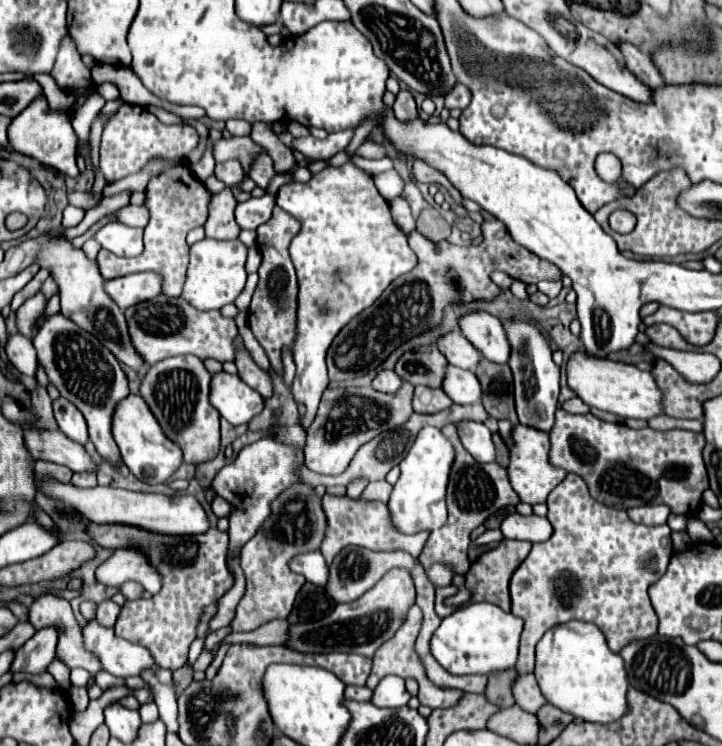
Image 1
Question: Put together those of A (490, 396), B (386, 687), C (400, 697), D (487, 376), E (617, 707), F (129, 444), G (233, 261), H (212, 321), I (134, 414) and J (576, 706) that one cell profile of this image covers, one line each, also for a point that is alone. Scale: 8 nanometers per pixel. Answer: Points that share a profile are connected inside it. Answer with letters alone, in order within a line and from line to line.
A D
B C
E J
F I
G
H

